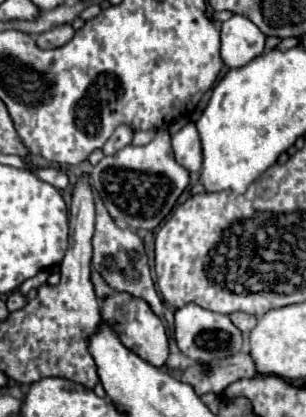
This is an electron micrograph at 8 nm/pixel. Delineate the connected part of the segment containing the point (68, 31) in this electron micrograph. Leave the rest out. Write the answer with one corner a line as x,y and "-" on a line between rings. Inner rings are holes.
62,24
58,28
52,28
50,32
42,32
36,36
38,48
58,48
70,42
74,36
74,28
70,24

